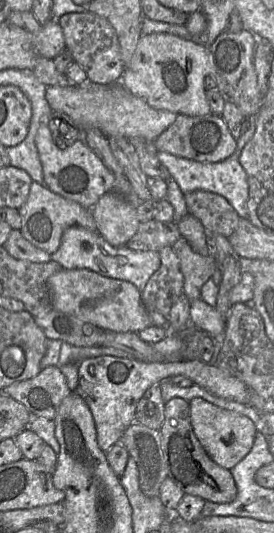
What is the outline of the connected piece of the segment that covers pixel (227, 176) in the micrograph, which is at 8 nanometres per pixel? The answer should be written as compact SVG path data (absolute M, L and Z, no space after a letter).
M251 115L246 118L249 119L250 128L237 139L236 151L223 161L215 163L198 162L163 151L157 152L159 161L167 168L171 174L171 178L178 184L184 194L196 190L219 194L232 205L241 218L248 218L247 201L249 198L249 184L247 174L240 163L240 156L243 148L253 138L256 132L256 115Z

